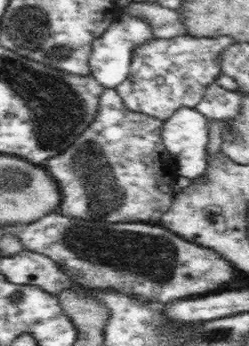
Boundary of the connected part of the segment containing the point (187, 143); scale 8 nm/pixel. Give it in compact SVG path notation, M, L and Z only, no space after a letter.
M196 107L177 109L171 118L164 121L162 138L168 155L172 157L174 171L177 176L195 179L206 174L210 160L209 151L209 125L208 118L201 114Z

